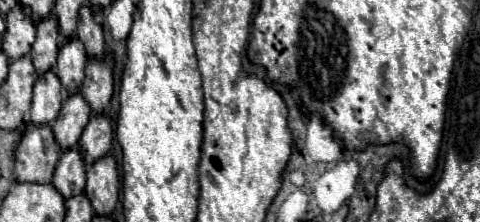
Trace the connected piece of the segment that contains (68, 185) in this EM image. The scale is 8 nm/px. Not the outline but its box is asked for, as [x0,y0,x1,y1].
[52,147,86,199]

